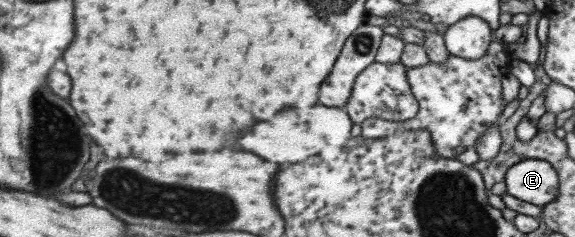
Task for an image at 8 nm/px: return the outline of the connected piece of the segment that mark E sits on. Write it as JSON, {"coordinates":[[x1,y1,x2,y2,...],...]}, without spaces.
{"coordinates":[[521,159,508,167,503,181,510,196,540,207,558,192,556,171,544,160]]}

